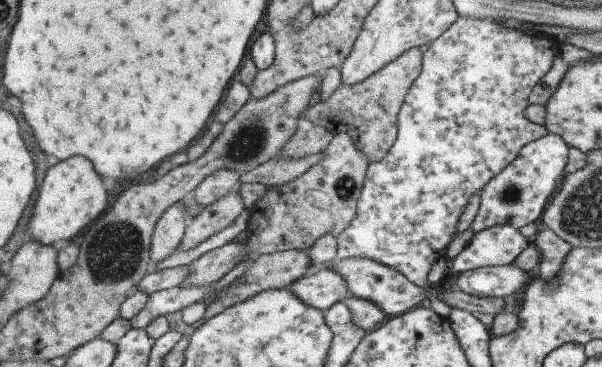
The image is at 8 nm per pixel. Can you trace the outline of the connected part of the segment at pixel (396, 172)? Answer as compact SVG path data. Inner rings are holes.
M459 18L424 53L421 77L414 82L402 106L399 134L382 161L369 165L358 215L340 236L339 258L368 258L402 272L410 281L426 288L430 308L448 318L452 308L433 295L428 275L438 257L457 232L458 222L472 199L481 193L529 145L543 138L548 127L534 123L527 115L529 97L553 69L559 45L502 26L499 18Z

